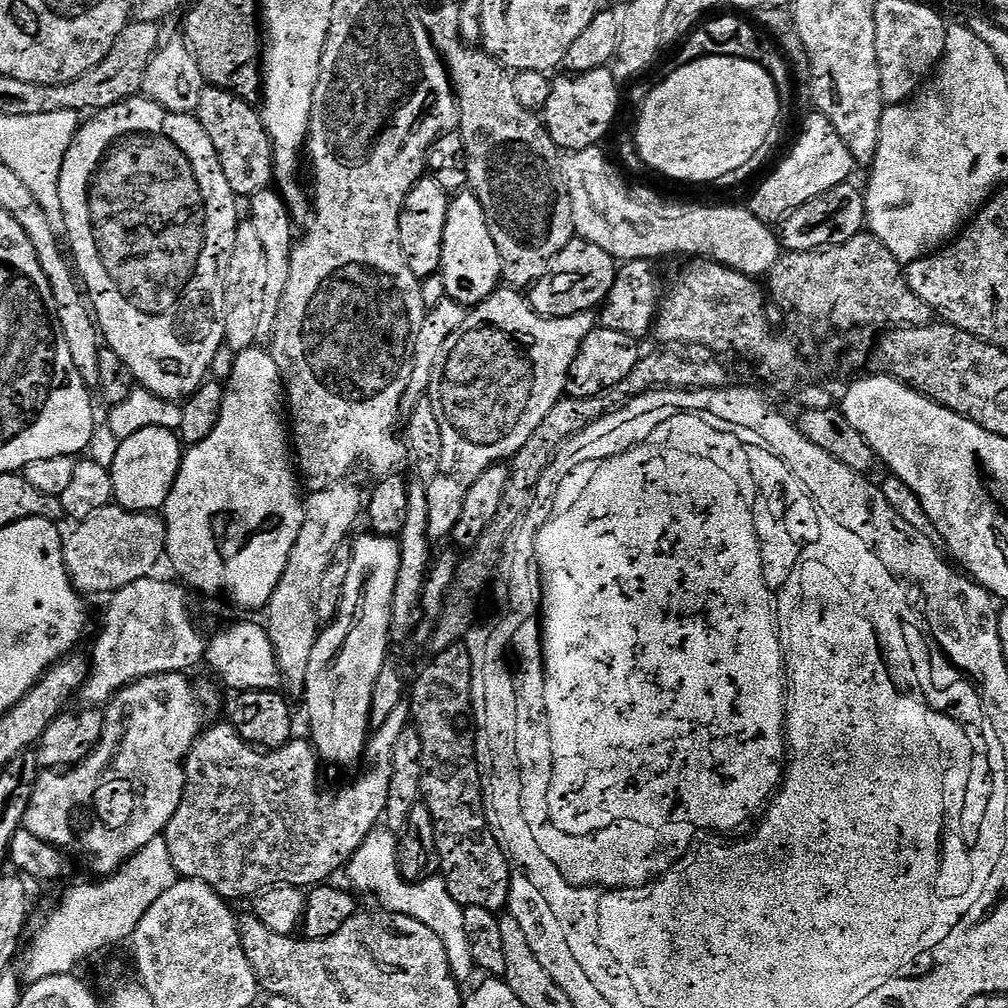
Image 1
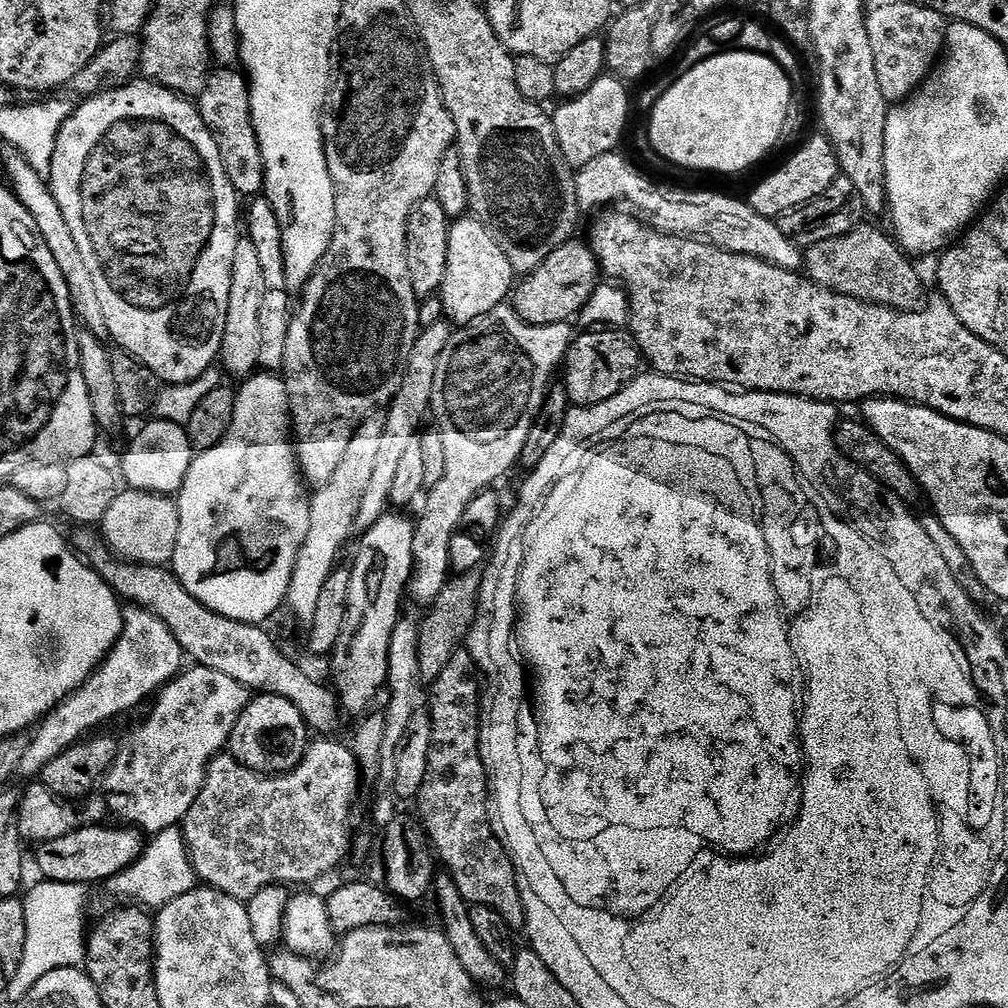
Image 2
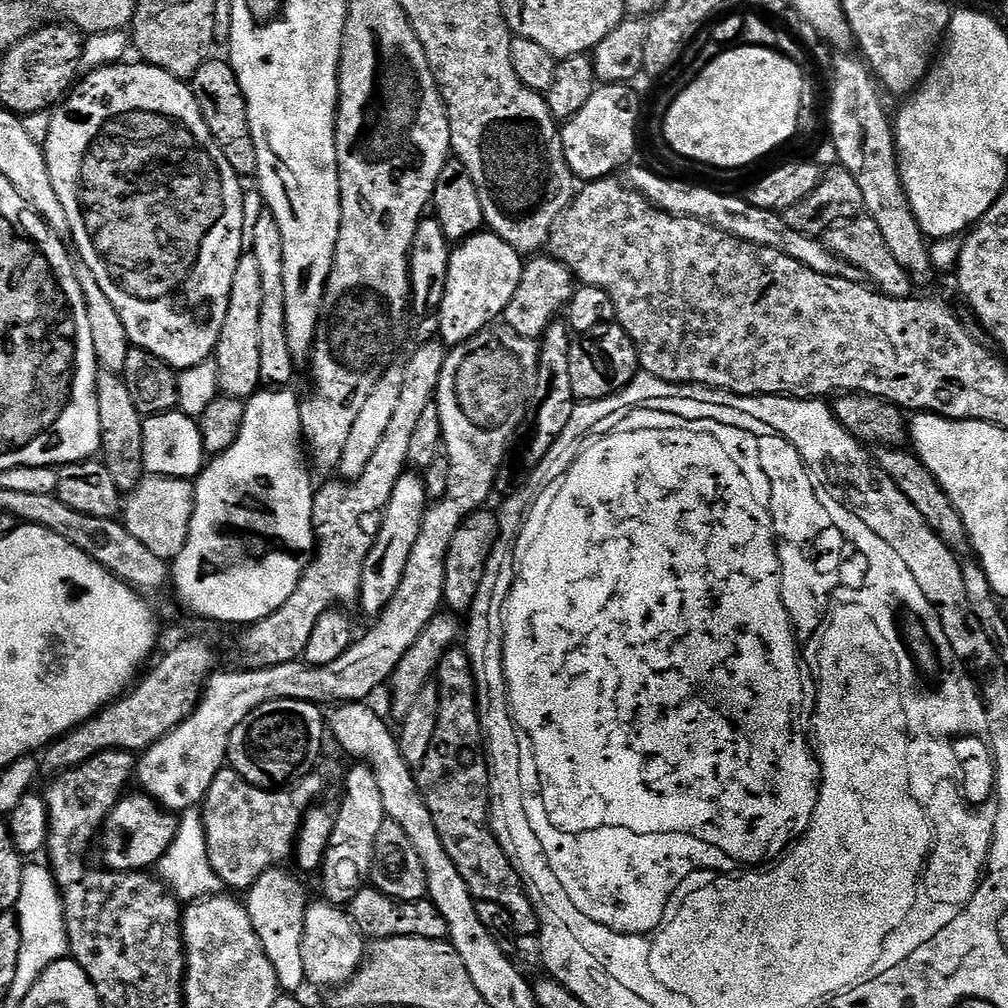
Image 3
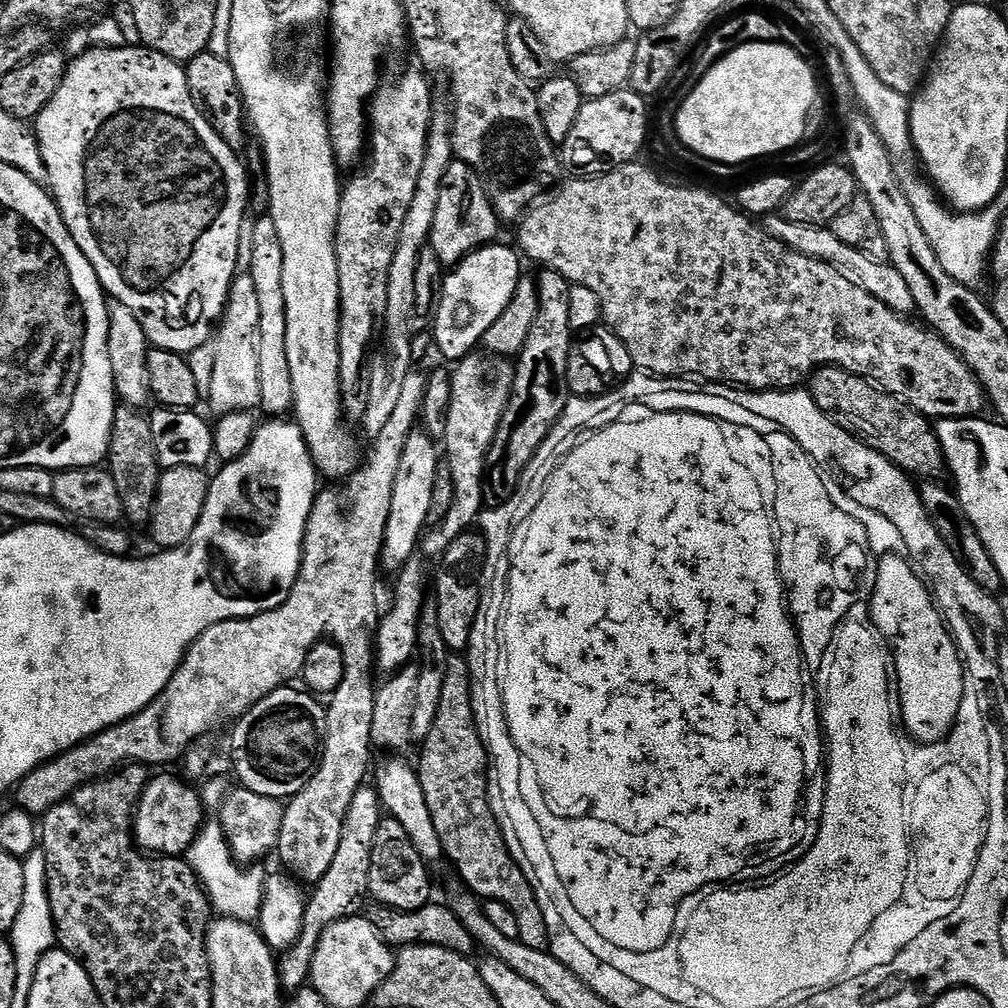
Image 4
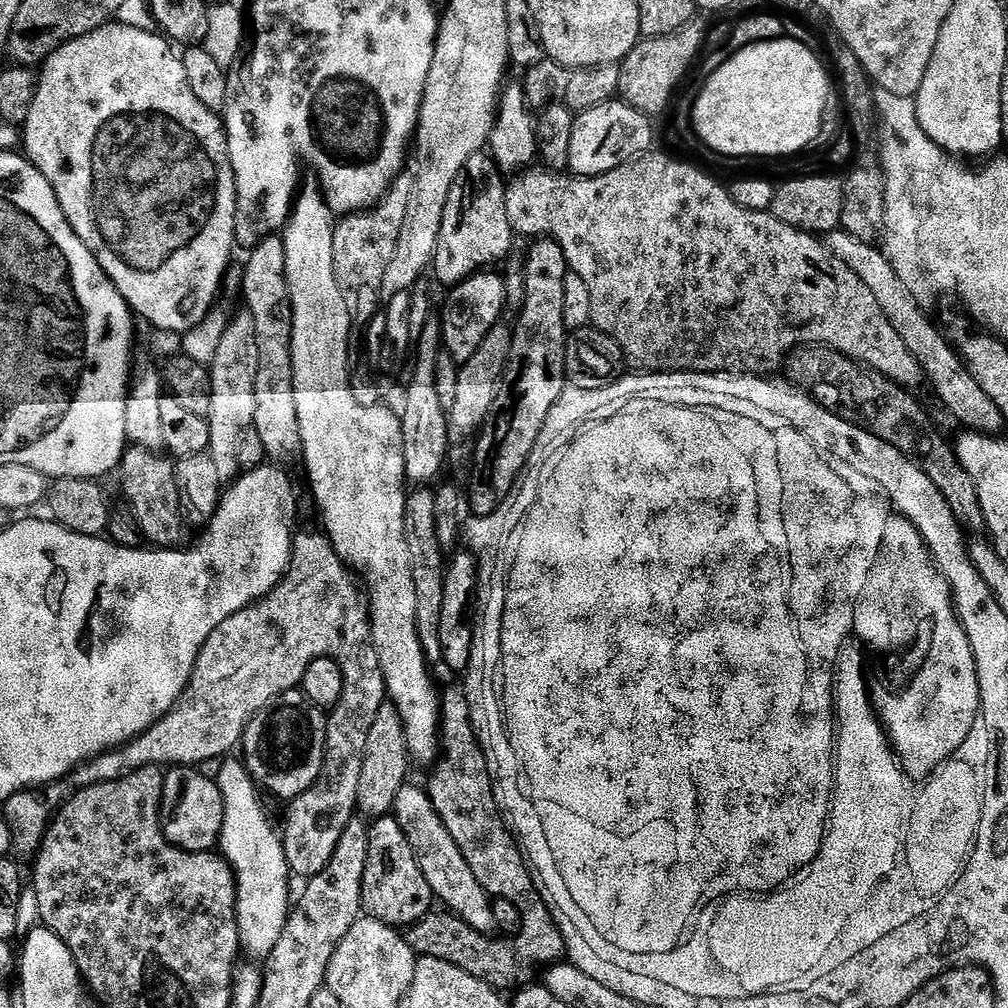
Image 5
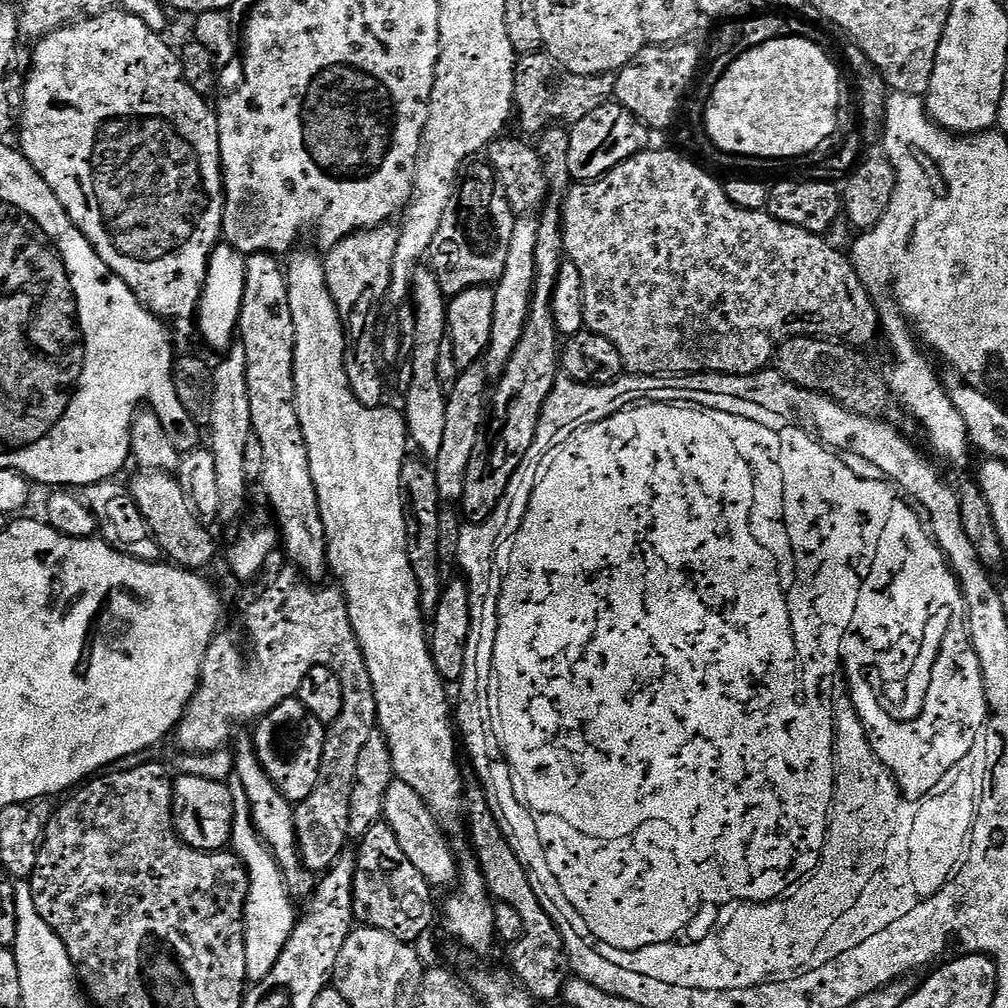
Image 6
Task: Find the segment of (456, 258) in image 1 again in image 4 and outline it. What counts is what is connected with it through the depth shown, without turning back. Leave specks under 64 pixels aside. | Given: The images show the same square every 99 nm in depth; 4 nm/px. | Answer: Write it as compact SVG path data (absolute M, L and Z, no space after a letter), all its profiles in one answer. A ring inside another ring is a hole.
M500 243L485 244L477 252L470 253L444 277L442 302L438 302L436 319L431 321L430 328L432 328L433 338L436 339L437 350L446 359L452 360L451 362L459 362L465 356L471 356L481 347L486 330L490 330L490 326L494 326L494 321L499 318L502 310L506 310L507 304L510 303L510 298L514 298L514 286L518 286L522 275L522 269L520 269L522 256L515 247L512 247L513 249L507 248L506 245Z

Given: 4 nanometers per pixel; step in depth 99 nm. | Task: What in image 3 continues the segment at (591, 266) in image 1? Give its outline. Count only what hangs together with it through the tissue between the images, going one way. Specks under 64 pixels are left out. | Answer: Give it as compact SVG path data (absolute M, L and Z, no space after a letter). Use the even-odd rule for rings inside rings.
M551 254L533 255L525 263L522 278L518 282L518 290L514 290L514 298L510 298L506 306L502 317L503 323L510 330L514 330L514 334L539 341L544 331L559 317L556 315L559 312L561 315L567 309L573 291L572 271L562 261Z

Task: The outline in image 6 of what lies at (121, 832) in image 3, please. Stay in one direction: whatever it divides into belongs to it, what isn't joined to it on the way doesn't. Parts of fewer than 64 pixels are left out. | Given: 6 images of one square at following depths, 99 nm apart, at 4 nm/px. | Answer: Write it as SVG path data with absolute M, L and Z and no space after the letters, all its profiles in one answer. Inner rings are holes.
M176 776L172 789L172 814L176 822L176 832L189 846L199 852L222 852L232 843L232 827L236 803L232 791L222 779L211 780L208 776Z

